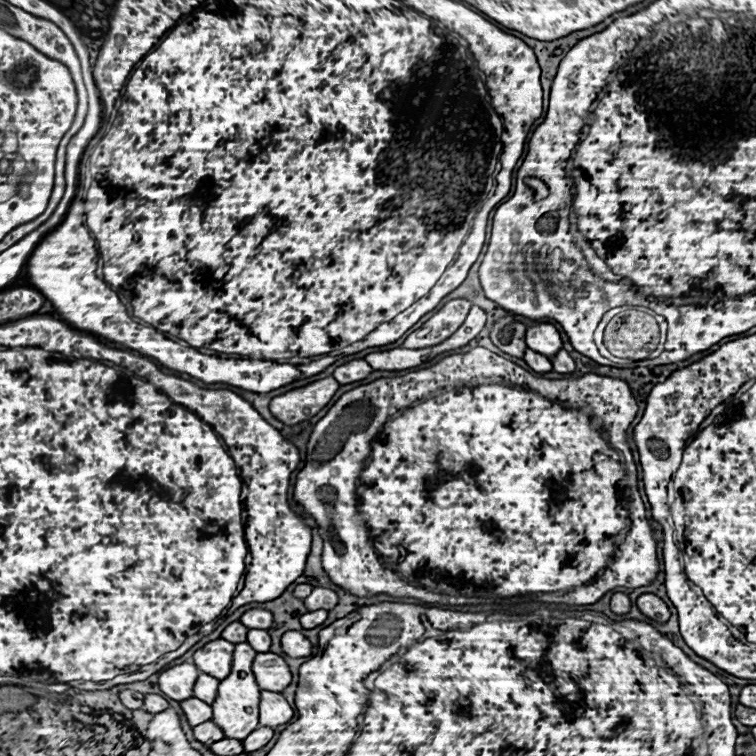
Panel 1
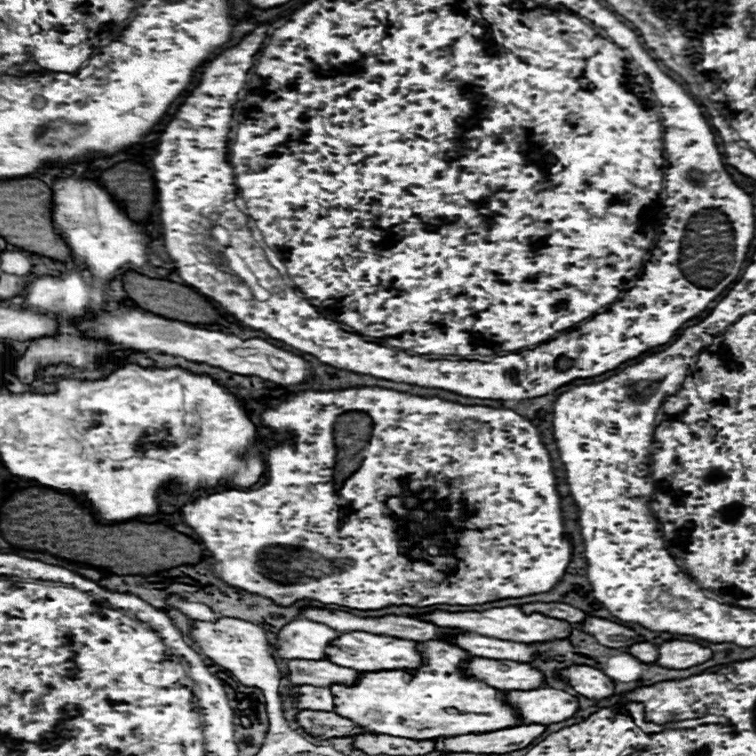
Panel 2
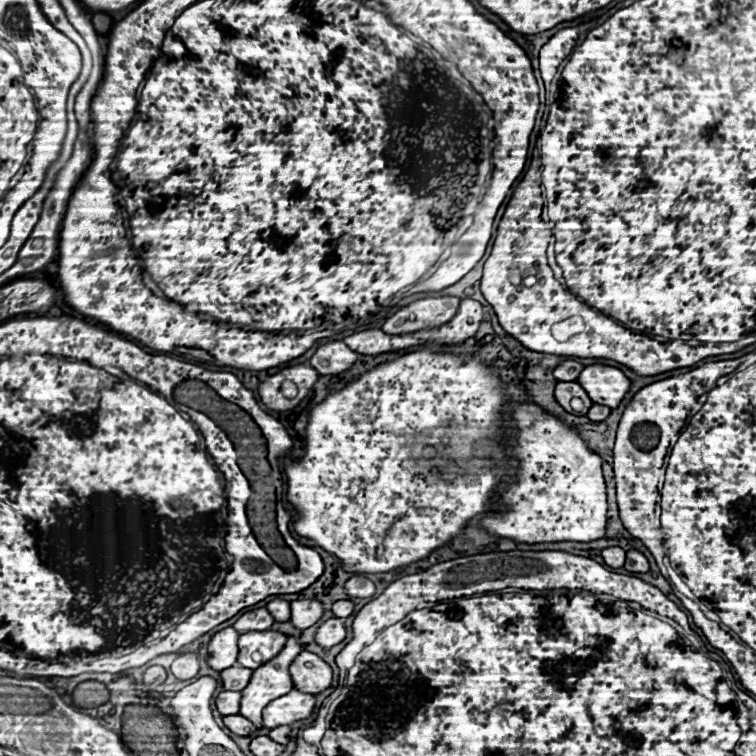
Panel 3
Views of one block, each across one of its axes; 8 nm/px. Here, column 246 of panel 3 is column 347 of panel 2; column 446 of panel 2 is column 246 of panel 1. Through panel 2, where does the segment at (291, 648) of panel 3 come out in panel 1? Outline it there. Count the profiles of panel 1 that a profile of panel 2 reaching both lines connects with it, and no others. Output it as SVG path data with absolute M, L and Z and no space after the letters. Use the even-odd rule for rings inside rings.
M236 644L234 660L232 660L232 672L220 682L218 696L212 704L214 710L214 724L218 724L224 732L224 738L244 740L252 730L258 728L258 700L260 700L260 688L252 676L252 660L256 652L246 644Z

